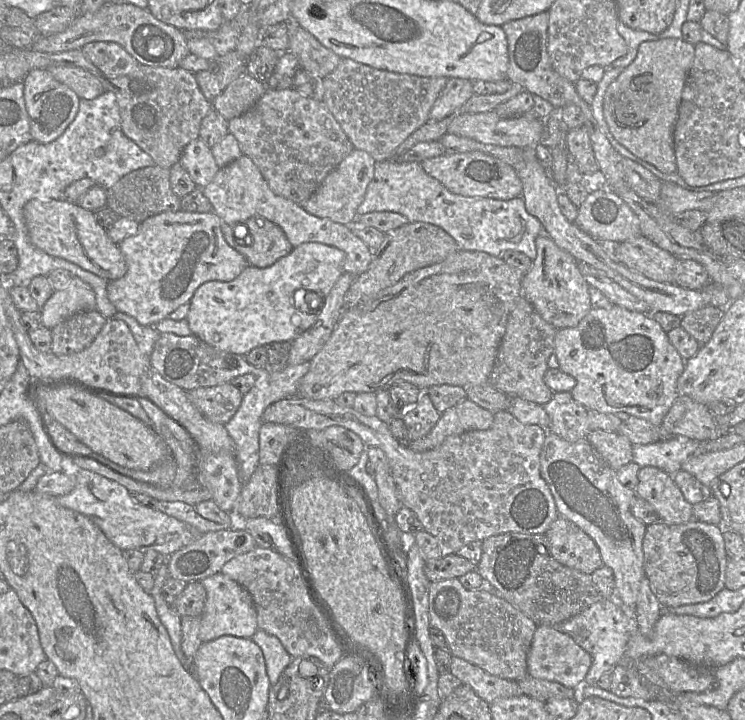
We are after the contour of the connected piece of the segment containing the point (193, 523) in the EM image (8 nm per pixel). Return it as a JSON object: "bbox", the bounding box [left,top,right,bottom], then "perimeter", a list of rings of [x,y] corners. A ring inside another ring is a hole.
{"bbox":[153,500,224,534],"perimeter":[[[157,500],[153,509],[156,509],[188,524],[199,534],[224,530],[224,527],[221,524],[203,518],[196,512],[194,506],[184,502]]]}

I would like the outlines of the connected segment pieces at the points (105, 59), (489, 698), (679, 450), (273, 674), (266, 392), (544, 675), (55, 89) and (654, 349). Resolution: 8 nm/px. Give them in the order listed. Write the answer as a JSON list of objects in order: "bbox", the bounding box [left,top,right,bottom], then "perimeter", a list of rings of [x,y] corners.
[{"bbox":[81,41,140,77],"perimeter":[[[94,41],[85,44],[81,50],[90,62],[108,77],[127,75],[140,65],[116,42]]]},{"bbox":[450,656,523,704],"perimeter":[[[457,656],[451,658],[450,673],[456,676],[462,684],[469,685],[488,704],[498,698],[523,695],[518,681],[491,675],[477,665]]]},{"bbox":[632,436,701,475],"perimeter":[[[683,436],[668,437],[651,444],[634,444],[632,462],[638,466],[653,466],[674,475],[693,455],[701,441]]]},{"bbox":[251,629,292,686],"perimeter":[[[258,629],[251,639],[262,650],[269,682],[273,686],[292,661],[292,657],[276,636],[270,635],[264,630]]]},{"bbox":[224,362,310,484],"perimeter":[[[310,362],[285,365],[284,367],[270,367],[269,373],[261,373],[256,377],[254,386],[243,395],[237,412],[224,424],[235,444],[235,459],[242,484],[249,480],[259,464],[259,430],[263,424],[261,416],[264,410],[274,402],[297,394],[298,384],[309,368]]]},{"bbox":[527,625,591,688],"perimeter":[[[538,625],[527,656],[527,674],[529,676],[574,688],[585,680],[591,664],[591,655],[570,635],[561,631],[556,625]]]},{"bbox":[23,69,80,144],"perimeter":[[[33,69],[23,80],[24,100],[30,119],[32,140],[46,144],[58,138],[75,118],[80,98],[65,84],[57,81],[46,69]]]},{"bbox":[554,304,685,426],"perimeter":[[[614,304],[609,308],[592,308],[575,327],[558,329],[554,354],[559,363],[558,369],[576,380],[570,391],[573,399],[587,410],[612,414],[625,412],[660,426],[679,396],[677,381],[685,369],[685,360],[651,315],[630,311]]]}]

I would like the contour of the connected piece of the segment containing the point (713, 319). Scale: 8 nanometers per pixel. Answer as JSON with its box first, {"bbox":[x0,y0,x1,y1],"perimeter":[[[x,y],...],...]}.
{"bbox":[681,306,725,345],"perimeter":[[[705,306],[681,317],[681,327],[700,345],[706,344],[725,315],[725,308]]]}

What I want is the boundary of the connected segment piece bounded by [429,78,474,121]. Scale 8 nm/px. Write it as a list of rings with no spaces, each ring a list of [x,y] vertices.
[[[448,78],[445,87],[430,110],[429,121],[440,121],[450,115],[455,115],[473,95],[473,86],[470,80]]]

